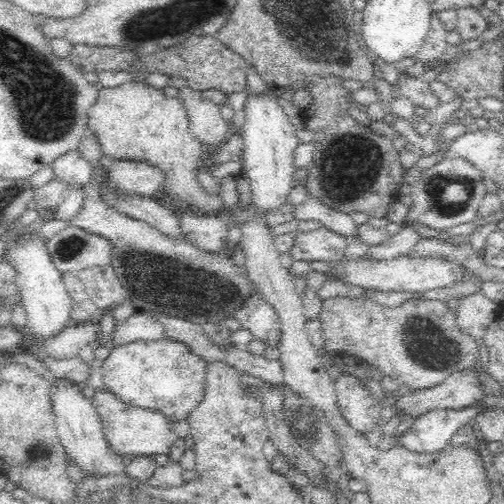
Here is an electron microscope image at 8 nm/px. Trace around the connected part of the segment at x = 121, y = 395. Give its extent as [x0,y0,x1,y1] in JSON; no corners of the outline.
[100,339,208,422]

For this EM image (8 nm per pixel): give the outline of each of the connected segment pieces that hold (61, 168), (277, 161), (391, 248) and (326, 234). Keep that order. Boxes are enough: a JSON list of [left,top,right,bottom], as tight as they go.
[[52,149,94,185],[241,88,298,212],[363,226,422,263],[290,228,347,263]]

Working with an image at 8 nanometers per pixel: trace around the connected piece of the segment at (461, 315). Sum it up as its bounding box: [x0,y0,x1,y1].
[454,291,499,347]

